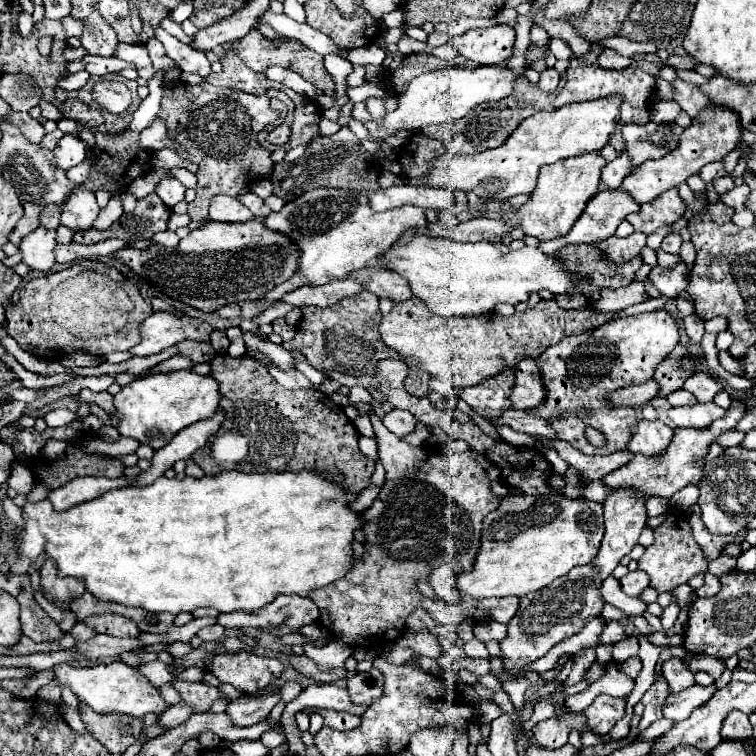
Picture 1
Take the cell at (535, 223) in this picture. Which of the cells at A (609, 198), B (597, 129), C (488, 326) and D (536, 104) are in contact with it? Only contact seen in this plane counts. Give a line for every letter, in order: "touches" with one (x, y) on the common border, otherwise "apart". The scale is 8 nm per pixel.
A: touches (575, 222)
B: touches (555, 162)
C: apart
D: apart

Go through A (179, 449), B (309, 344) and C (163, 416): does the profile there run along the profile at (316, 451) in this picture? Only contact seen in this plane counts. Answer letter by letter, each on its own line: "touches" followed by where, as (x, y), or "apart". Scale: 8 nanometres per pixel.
A: touches (223, 418)
B: apart
C: touches (218, 389)

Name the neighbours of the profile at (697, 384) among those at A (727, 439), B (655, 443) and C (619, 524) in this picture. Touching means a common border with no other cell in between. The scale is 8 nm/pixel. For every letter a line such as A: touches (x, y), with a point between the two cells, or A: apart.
A: apart
B: apart
C: apart

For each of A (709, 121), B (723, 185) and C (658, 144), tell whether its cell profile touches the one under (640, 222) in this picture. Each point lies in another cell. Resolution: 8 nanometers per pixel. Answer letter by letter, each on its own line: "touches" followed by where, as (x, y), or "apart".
A: touches (658, 195)
B: apart
C: apart

